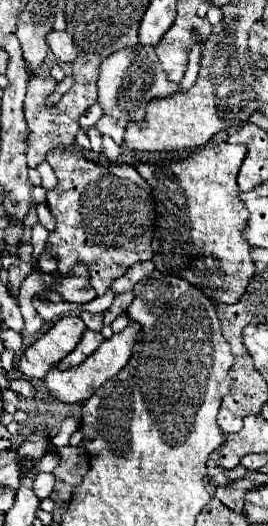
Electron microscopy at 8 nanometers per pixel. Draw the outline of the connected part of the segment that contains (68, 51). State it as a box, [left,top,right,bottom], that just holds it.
[47,30,79,62]

